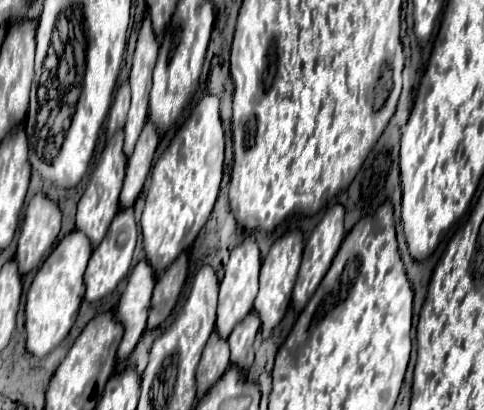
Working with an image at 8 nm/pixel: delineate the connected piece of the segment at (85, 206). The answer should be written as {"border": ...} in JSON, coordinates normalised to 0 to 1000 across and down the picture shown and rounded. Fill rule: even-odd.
{"border":[[[242,317],[217,351],[205,390],[196,395],[196,415],[159,498],[159,551],[155,556],[176,566],[176,576],[184,576],[192,600],[200,600],[213,585],[238,517],[246,512],[246,468],[250,468],[254,429],[258,429],[258,400],[262,400],[262,385],[254,376],[254,322]]]}

